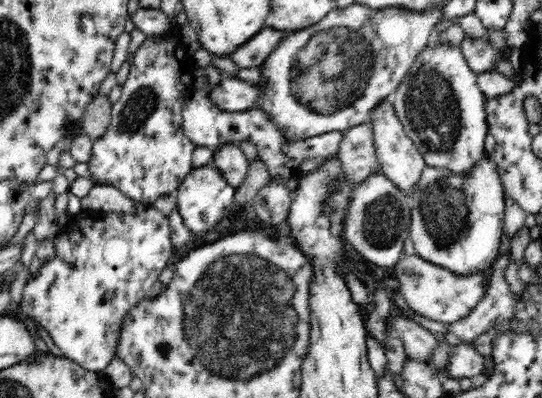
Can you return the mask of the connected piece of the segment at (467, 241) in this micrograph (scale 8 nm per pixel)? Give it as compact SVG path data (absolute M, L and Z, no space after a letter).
M488 157L468 177L457 177L442 169L426 167L411 203L409 237L415 255L458 277L481 273L496 257L504 224L505 188L497 164Z

